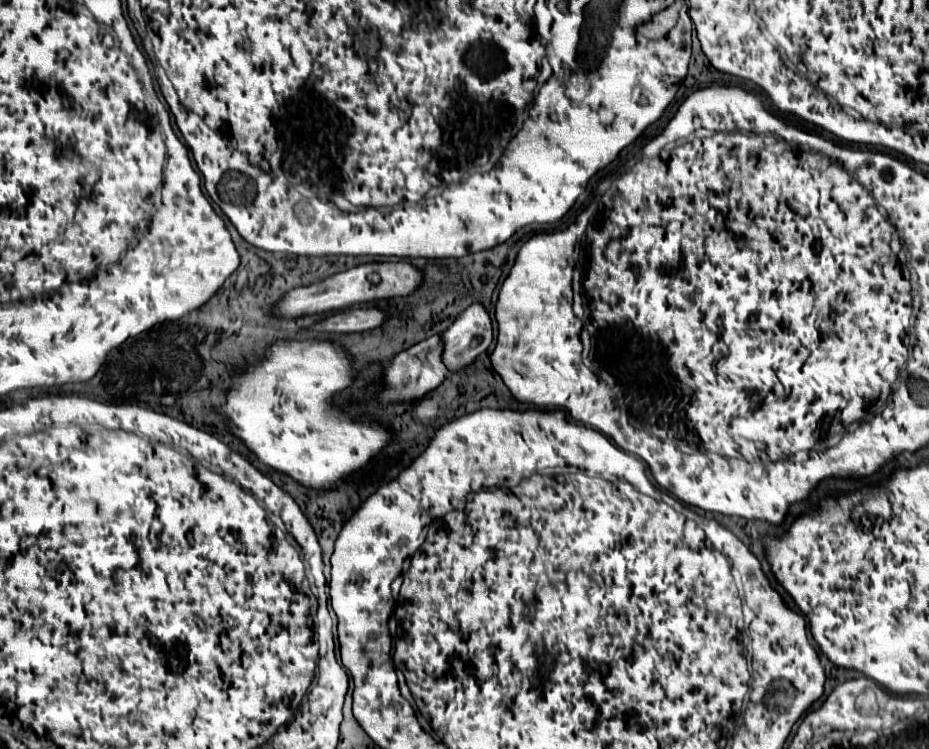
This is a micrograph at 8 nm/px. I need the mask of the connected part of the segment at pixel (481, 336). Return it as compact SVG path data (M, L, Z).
M471 304L451 326L441 334L441 360L449 372L457 372L475 362L493 338L489 312L481 304Z

